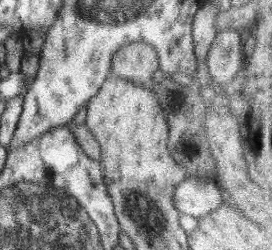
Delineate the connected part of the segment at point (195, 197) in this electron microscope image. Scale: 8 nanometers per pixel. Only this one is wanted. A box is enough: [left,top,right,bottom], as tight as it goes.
[173,176,221,217]

